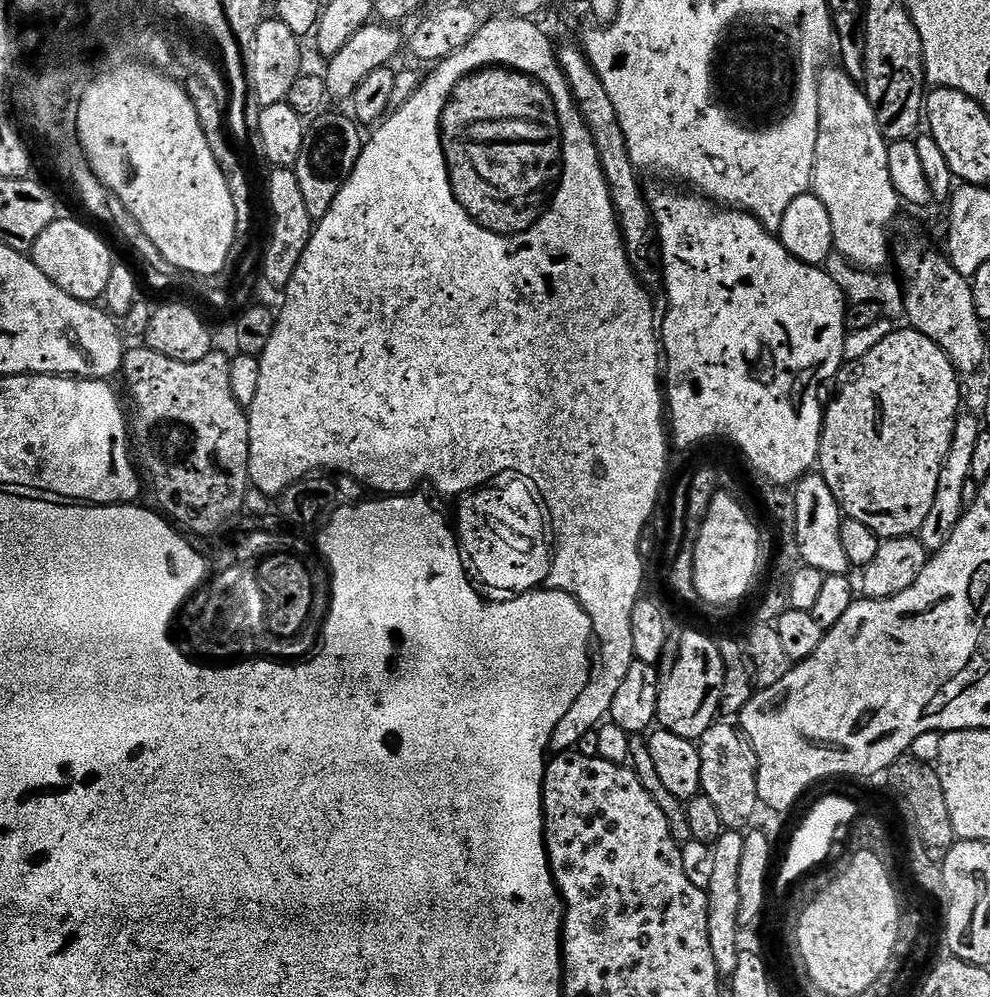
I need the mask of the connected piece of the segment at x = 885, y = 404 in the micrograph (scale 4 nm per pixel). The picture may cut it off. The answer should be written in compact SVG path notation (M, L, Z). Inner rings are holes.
M911 326L903 327L897 327L886 338L882 338L882 342L878 342L878 346L874 346L874 350L870 350L870 354L866 354L863 360L859 361L857 368L860 369L857 370L856 377L837 394L836 401L832 405L830 403L827 405L824 414L824 429L820 435L818 472L823 476L826 486L830 486L836 501L839 502L841 513L849 520L862 522L862 526L870 526L873 534L884 540L892 540L896 536L916 536L922 522L926 522L930 510L934 510L934 498L938 494L944 463L950 454L956 421L962 412L960 409L961 377L948 355L937 344L930 342L926 334L916 331Z

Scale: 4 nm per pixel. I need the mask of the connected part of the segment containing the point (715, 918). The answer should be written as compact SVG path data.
M725 830L716 844L711 845L712 873L708 876L706 891L708 893L708 933L710 950L718 966L721 977L731 978L738 970L738 958L742 951L740 945L740 915L738 914L738 874L742 867L742 854L745 833L740 830Z

